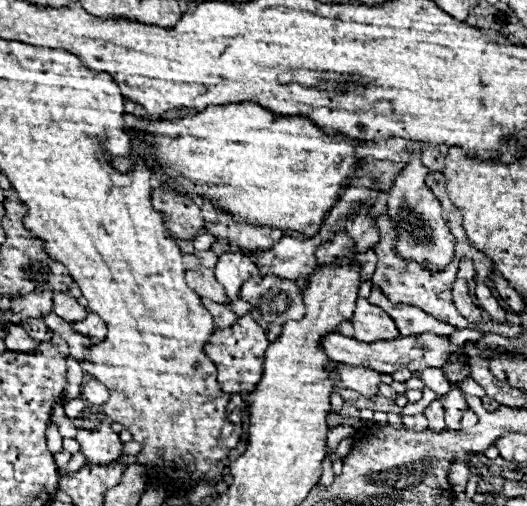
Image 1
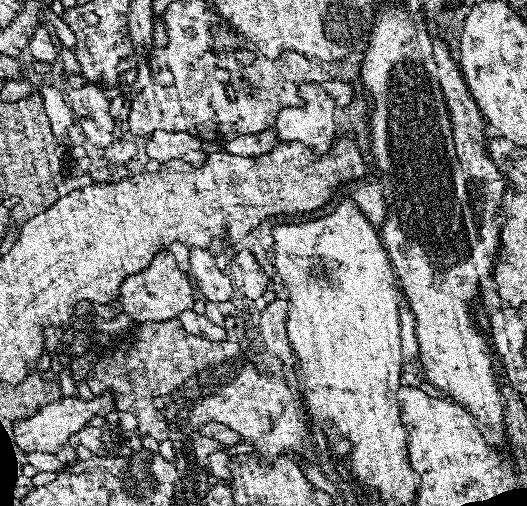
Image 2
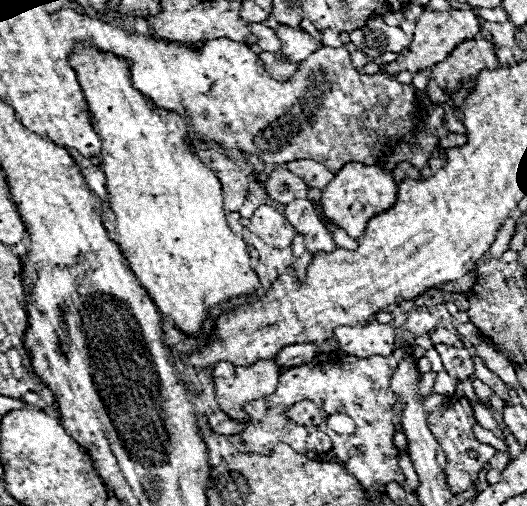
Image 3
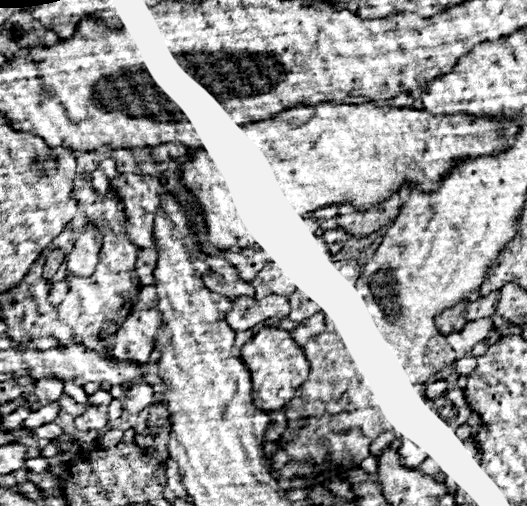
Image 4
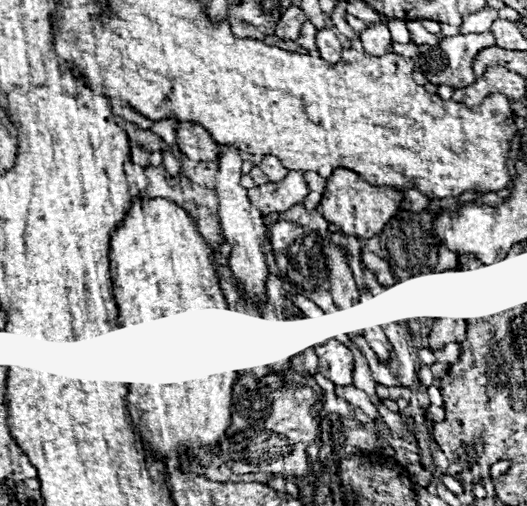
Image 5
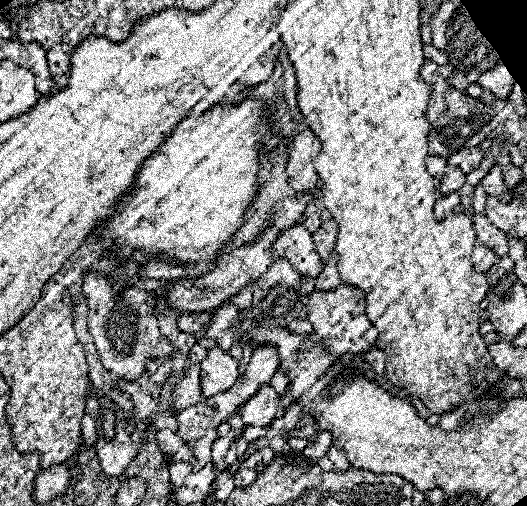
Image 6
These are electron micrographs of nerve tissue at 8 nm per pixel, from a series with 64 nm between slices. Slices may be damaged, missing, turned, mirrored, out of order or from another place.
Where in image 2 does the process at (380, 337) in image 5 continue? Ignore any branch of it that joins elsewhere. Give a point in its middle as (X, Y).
(123, 151)

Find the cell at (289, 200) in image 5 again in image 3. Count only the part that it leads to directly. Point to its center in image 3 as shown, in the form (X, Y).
(268, 222)

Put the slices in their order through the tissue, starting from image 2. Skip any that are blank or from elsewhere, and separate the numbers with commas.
2, 3, 4, 1, 6, 5

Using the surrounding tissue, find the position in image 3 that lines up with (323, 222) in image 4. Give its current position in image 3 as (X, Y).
(237, 220)

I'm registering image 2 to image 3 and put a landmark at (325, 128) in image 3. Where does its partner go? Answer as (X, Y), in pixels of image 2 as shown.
(177, 364)

